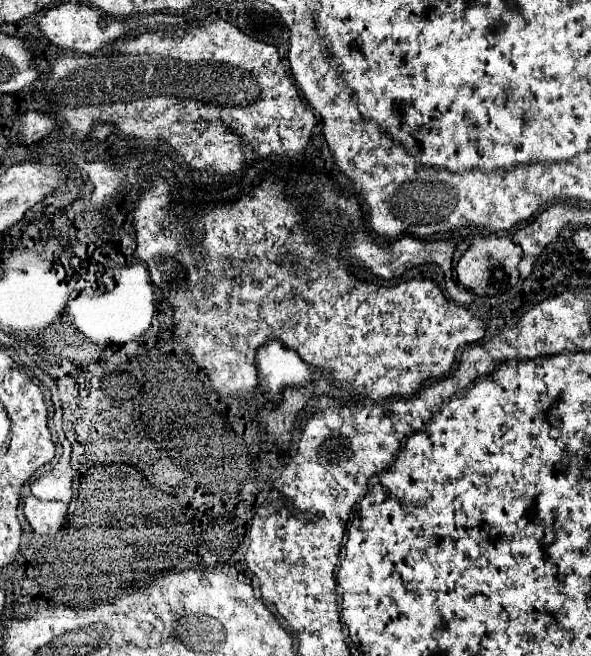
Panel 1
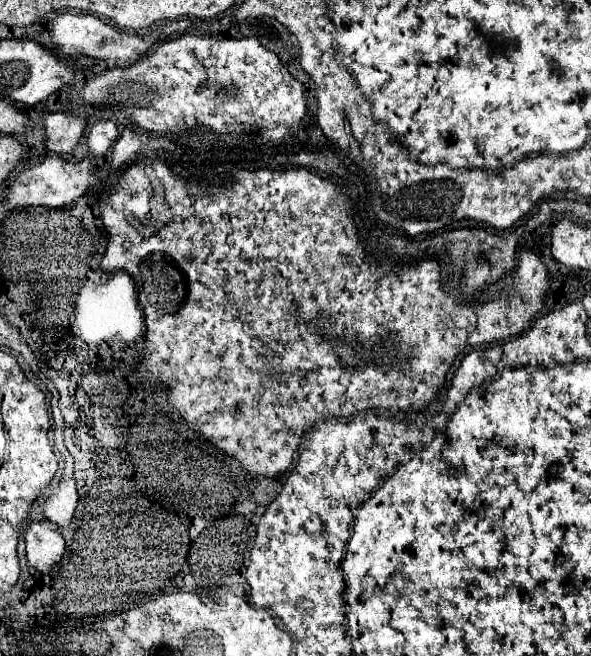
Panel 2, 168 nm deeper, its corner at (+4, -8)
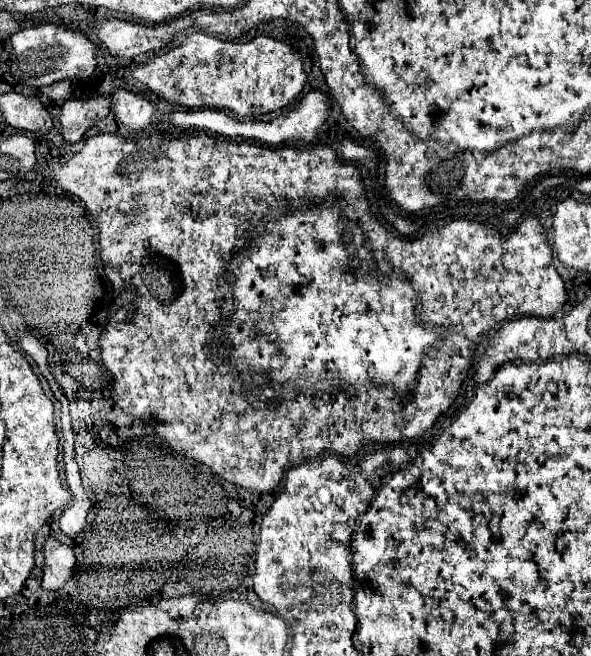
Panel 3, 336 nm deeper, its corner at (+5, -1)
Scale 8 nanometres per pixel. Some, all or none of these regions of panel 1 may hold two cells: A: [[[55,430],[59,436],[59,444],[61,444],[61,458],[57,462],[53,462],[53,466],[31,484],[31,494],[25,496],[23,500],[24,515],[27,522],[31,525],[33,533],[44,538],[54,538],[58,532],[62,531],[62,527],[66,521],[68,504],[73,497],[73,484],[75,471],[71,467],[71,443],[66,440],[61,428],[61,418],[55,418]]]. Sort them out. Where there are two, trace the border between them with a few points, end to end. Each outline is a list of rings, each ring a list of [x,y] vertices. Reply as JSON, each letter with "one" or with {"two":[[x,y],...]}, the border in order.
{"A":{"two":[[31,494],[38,499],[56,500],[67,504]]}}

